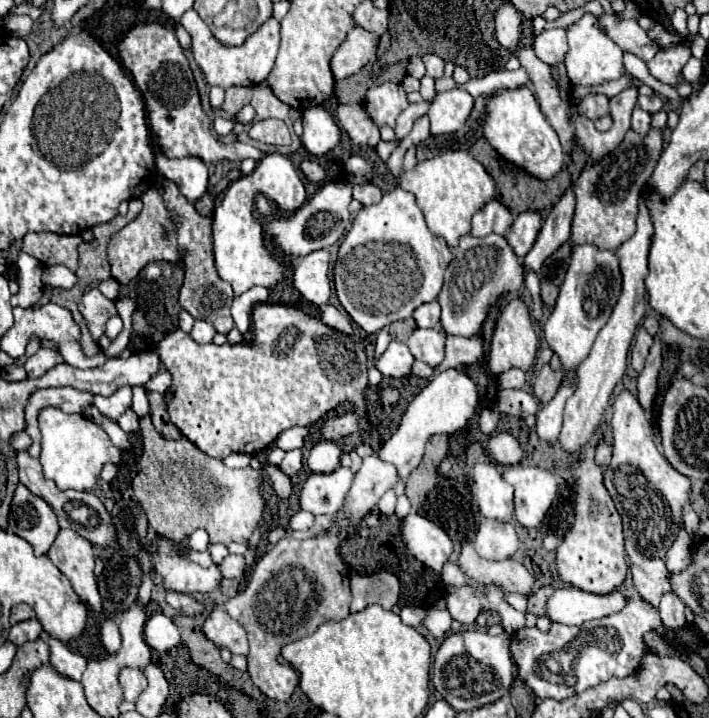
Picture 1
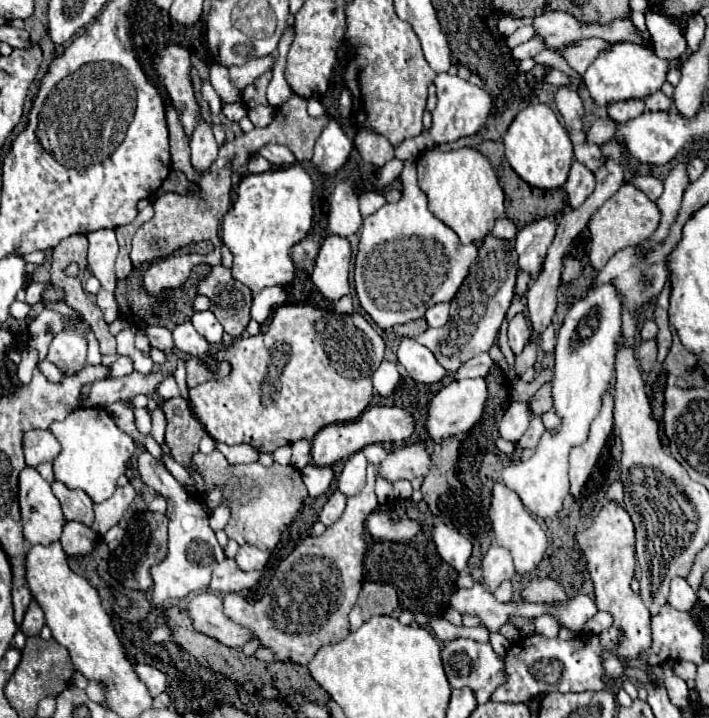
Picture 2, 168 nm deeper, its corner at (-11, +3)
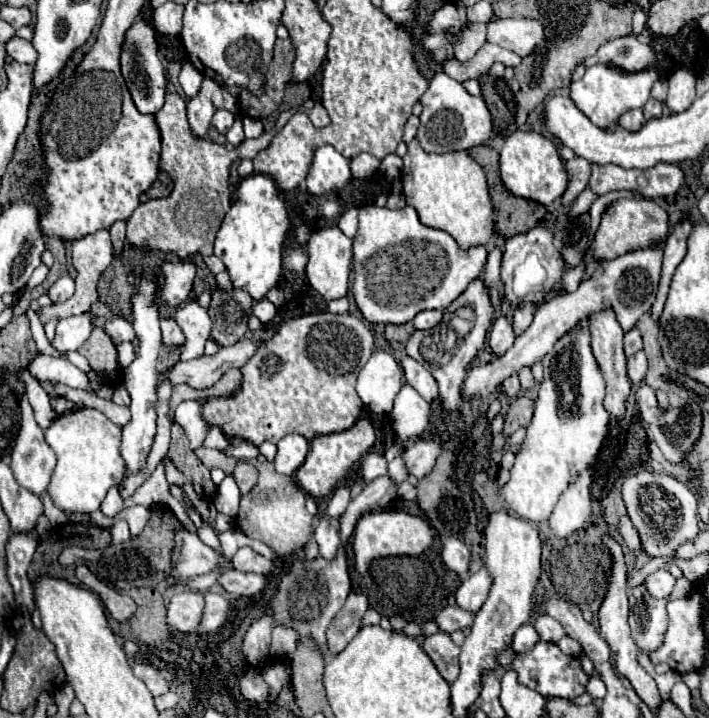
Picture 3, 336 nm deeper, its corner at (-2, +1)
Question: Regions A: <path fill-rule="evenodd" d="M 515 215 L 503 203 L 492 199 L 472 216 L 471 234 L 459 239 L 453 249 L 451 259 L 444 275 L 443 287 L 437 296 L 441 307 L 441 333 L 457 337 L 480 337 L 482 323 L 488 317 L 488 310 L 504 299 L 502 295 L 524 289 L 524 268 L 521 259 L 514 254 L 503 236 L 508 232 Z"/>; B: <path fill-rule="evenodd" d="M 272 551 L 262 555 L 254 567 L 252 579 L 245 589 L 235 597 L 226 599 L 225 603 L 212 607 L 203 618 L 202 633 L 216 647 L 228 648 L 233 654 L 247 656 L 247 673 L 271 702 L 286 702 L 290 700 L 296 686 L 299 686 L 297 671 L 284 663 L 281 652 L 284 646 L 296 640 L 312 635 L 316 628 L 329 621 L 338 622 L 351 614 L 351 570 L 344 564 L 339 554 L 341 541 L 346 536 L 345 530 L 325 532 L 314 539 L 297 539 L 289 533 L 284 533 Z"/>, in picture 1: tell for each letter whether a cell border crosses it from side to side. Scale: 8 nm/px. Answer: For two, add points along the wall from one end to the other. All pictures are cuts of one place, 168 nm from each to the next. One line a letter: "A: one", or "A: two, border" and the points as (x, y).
A: two, border (471, 233), (473, 236), (483, 236), (491, 232), (503, 235)
B: two, border (221, 604), (245, 632), (248, 641), (247, 656)

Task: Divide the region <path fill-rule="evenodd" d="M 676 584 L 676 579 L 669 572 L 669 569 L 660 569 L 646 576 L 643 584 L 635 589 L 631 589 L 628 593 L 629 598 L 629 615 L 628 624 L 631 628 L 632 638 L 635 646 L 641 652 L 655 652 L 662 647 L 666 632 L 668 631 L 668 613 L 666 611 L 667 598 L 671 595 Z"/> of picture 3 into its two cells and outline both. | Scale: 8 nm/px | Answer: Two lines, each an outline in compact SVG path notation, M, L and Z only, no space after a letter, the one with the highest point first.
M660 569L646 576L643 582L646 591L651 598L667 599L671 595L676 584L676 579L669 569Z
M643 584L631 589L628 598L628 624L635 646L650 655L662 647L668 631L667 599L651 598Z

